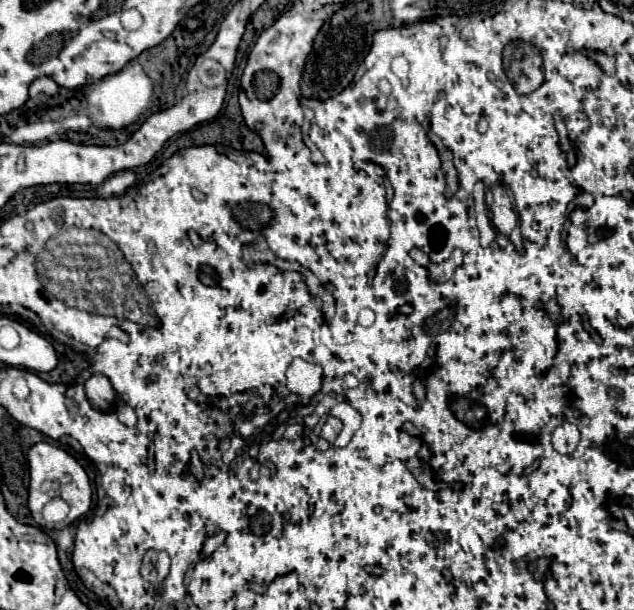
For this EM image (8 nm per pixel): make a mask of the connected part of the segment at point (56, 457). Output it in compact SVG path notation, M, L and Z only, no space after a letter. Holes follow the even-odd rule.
M39 442L31 448L29 452L29 470L31 470L31 482L29 482L29 510L31 510L31 516L33 520L43 526L43 528L63 528L63 526L69 526L73 520L77 520L79 516L83 516L89 508L91 508L91 494L93 490L91 484L89 484L89 478L85 474L85 470L81 468L81 464L69 456L65 450L57 448L55 444L49 444L49 442ZM51 498L63 498L67 504L69 504L69 514L65 518L65 522L61 522L59 526L51 524L51 522L45 522L43 520L43 506L51 500Z

